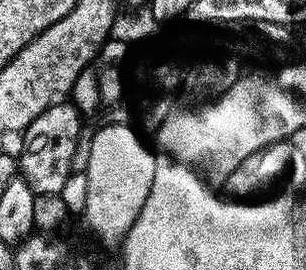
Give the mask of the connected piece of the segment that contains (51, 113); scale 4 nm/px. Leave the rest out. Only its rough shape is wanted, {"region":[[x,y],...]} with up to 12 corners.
{"region":[[59,100],[21,131],[20,176],[63,193],[82,118]]}

